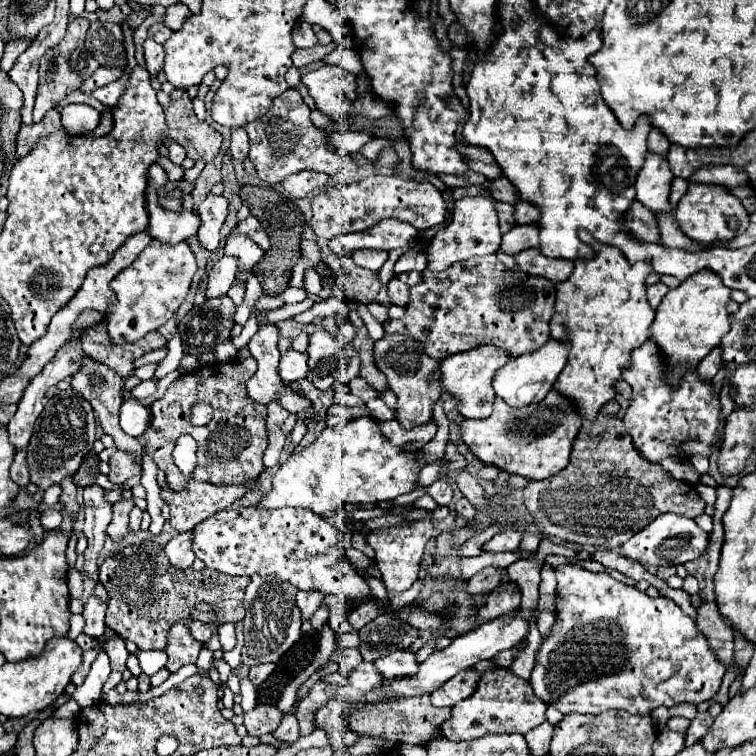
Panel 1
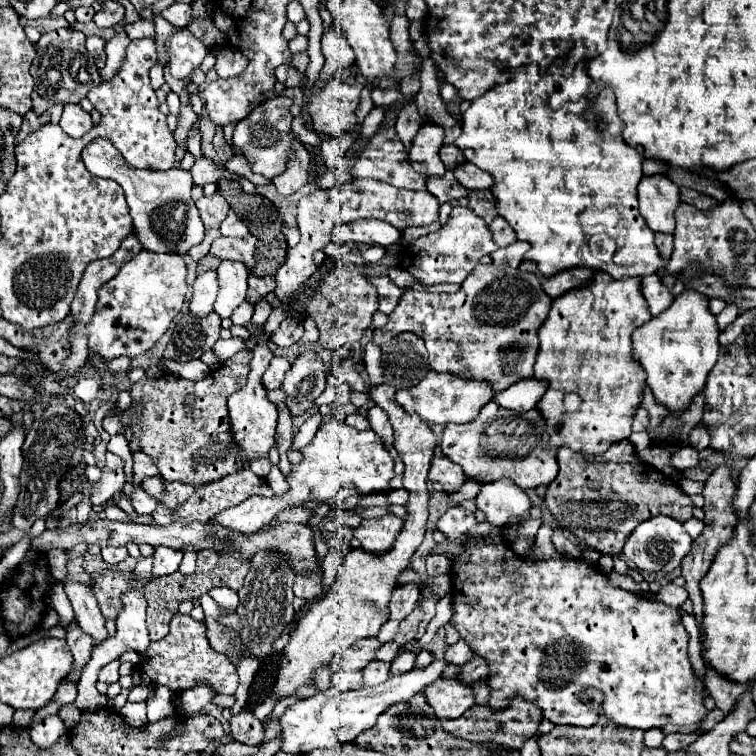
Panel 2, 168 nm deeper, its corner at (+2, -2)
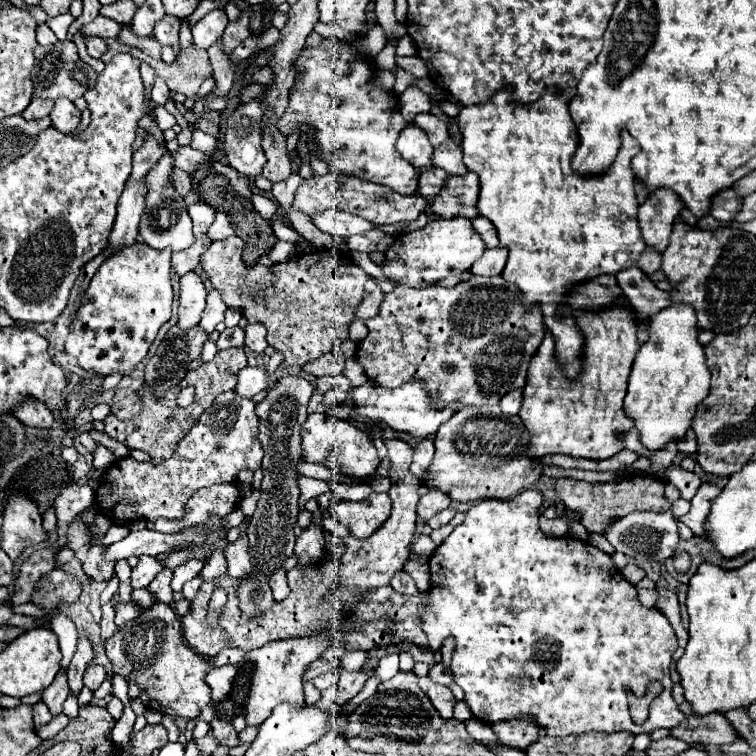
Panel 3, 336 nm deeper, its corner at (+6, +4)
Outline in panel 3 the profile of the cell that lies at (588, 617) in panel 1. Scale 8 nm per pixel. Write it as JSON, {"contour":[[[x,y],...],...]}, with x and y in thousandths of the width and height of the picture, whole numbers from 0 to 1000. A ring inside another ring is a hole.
{"contour":[[[693,648],[685,656],[680,656],[677,661],[638,661],[619,672],[619,677],[614,680],[614,690],[608,696],[603,696],[598,701],[598,706],[577,725],[574,735],[569,735],[569,741],[566,741],[569,778],[566,778],[566,786],[558,796],[556,815],[553,815],[558,823],[558,833],[566,841],[569,857],[582,860],[593,841],[598,841],[603,847],[603,854],[598,862],[601,902],[614,913],[614,918],[616,918],[614,929],[619,931],[627,950],[640,958],[653,958],[653,955],[680,952],[680,950],[693,950],[693,952],[704,950],[714,963],[722,966],[725,974],[741,974],[741,976],[754,974],[754,971],[772,971],[772,968],[820,968],[820,966],[825,966],[833,971],[852,971],[852,968],[857,971],[868,963],[892,963],[894,958],[899,958],[899,952],[905,952],[905,944],[897,939],[894,929],[889,926],[886,878],[889,878],[889,865],[894,862],[897,852],[894,852],[894,839],[892,839],[884,817],[873,807],[852,804],[844,796],[841,778],[825,767],[825,762],[820,759],[820,754],[812,749],[810,738],[802,730],[791,728],[788,722],[783,722],[778,717],[757,712],[757,709],[741,709],[741,712],[722,709],[712,693],[712,685],[714,685],[712,675],[714,675],[717,664],[720,664],[720,659],[712,648]],[[860,899],[876,902],[878,913],[873,921],[868,921],[862,926],[857,952],[852,958],[839,958],[833,950],[833,942],[831,942],[828,910],[833,910],[847,923],[847,921],[852,921],[854,905]]]}

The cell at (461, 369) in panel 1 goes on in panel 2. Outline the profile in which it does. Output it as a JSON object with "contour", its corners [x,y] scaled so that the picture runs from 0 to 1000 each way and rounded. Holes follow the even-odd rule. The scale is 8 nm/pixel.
{"contour":[[[566,489],[566,495],[561,497],[561,503],[556,508],[524,519],[526,534],[542,548],[553,548],[569,563],[593,561],[593,558],[603,558],[603,561],[624,558],[627,553],[632,553],[638,537],[651,529],[651,524],[653,524],[651,505],[646,505],[646,503],[608,500],[606,495],[595,495],[595,492],[585,495],[585,492],[574,492],[574,489]]]}

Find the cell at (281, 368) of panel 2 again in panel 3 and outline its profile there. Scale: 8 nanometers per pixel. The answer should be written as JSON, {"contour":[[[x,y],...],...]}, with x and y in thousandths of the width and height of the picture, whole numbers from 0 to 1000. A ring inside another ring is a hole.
{"contour":[[[320,487],[320,492],[312,495],[310,519],[320,526],[333,526],[344,516],[352,516],[352,500],[354,495],[349,492],[349,487]]]}

